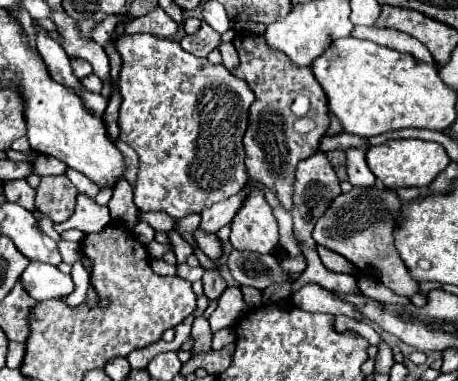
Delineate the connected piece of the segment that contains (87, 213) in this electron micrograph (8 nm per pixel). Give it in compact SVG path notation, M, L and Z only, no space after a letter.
M85 195L77 197L77 209L71 215L71 219L62 223L55 223L54 229L57 233L65 231L65 229L79 229L85 235L89 233L99 233L101 229L109 227L109 209L101 207L95 203L95 199L89 199Z

